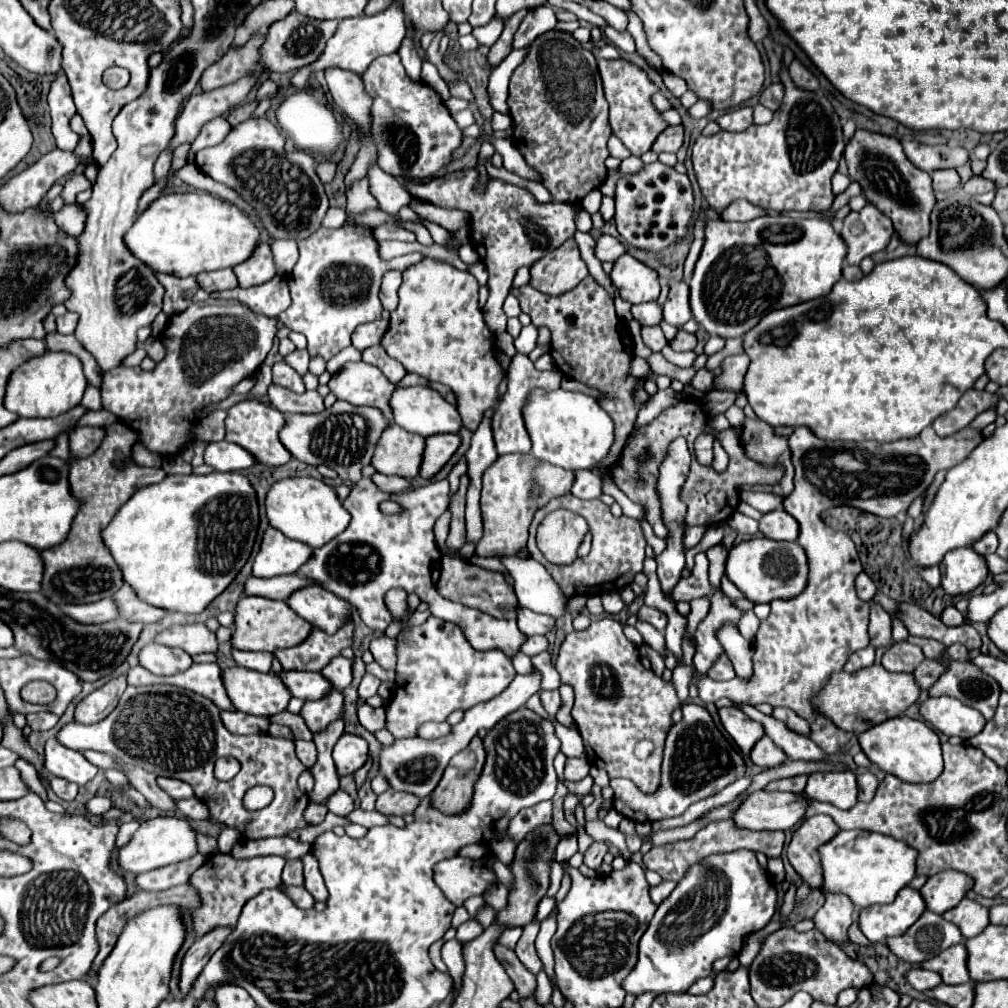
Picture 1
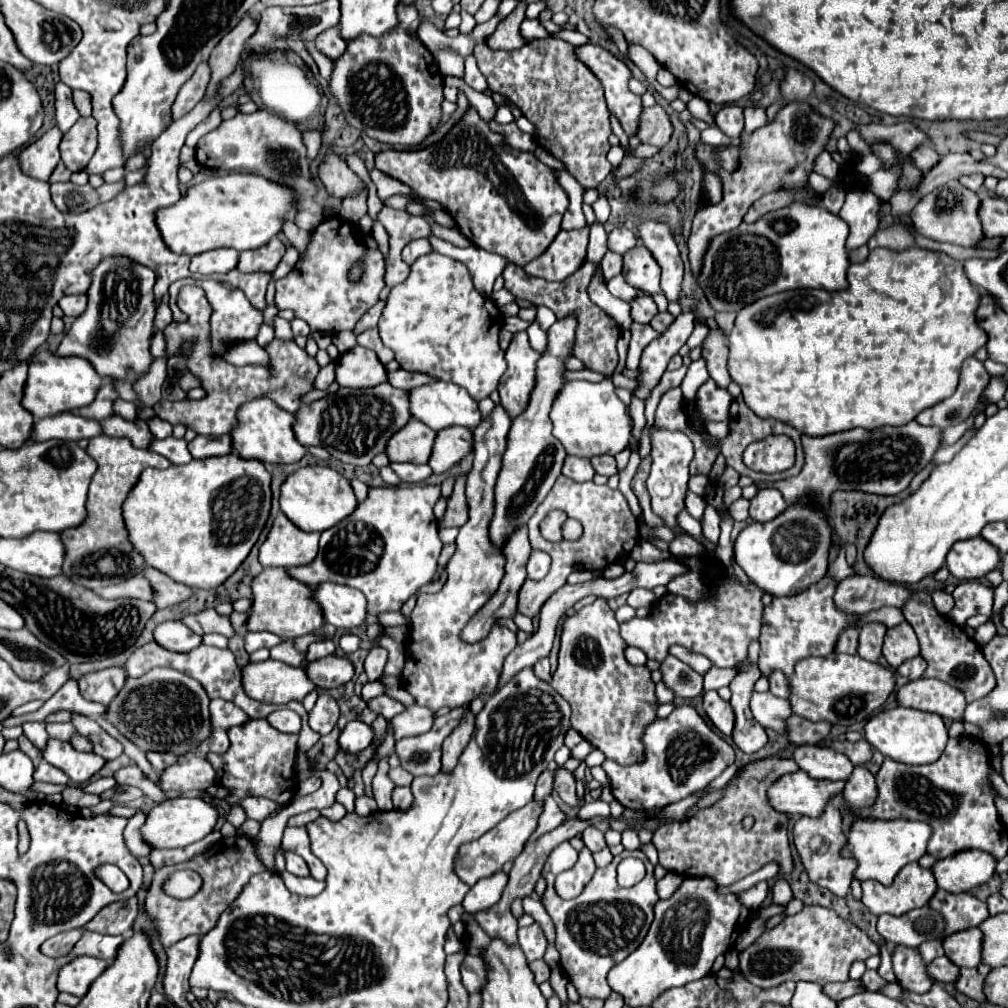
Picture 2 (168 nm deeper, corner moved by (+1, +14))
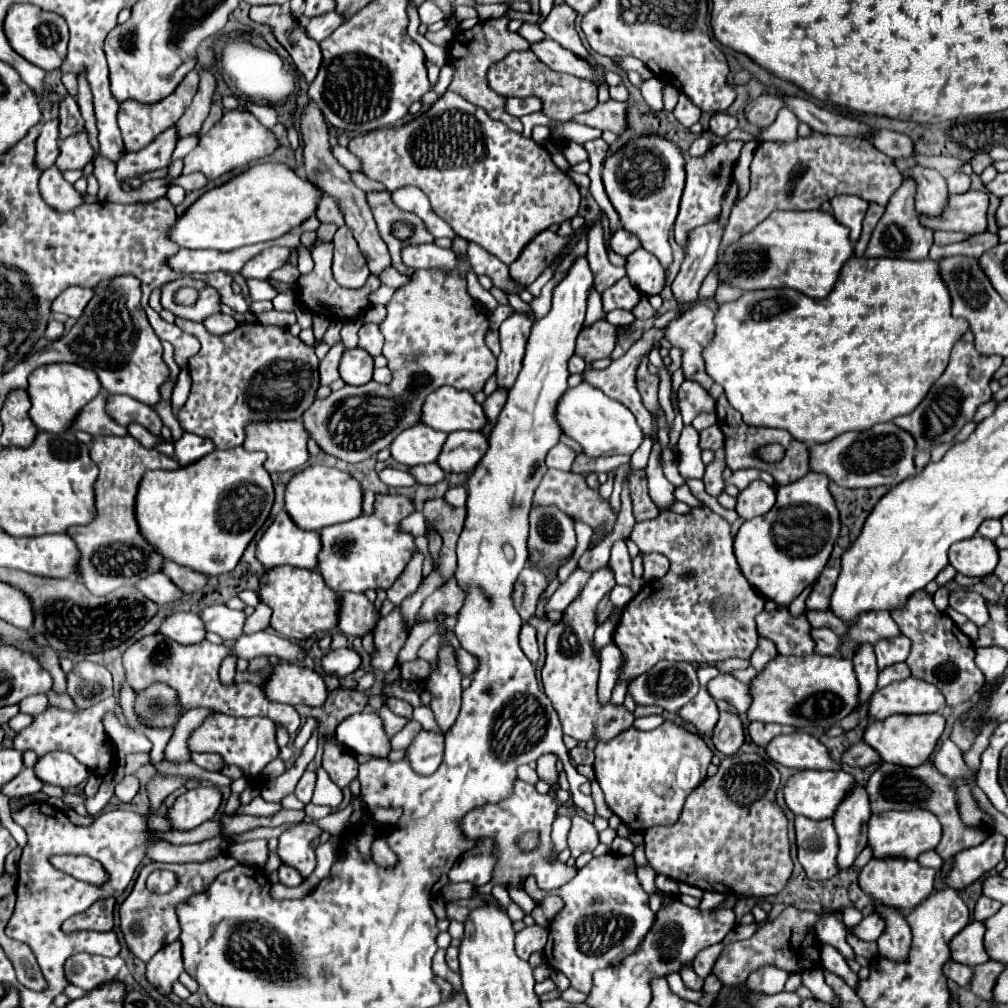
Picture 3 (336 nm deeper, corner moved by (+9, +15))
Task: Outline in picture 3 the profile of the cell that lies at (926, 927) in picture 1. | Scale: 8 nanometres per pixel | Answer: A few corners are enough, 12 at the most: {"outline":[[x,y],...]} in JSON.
{"outline":[[877,913],[863,917],[851,933],[863,941],[877,941],[883,919]]}

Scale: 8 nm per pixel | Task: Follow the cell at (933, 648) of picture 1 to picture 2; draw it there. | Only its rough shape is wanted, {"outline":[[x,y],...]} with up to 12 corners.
{"outline":[[927,592],[903,606],[923,678],[985,698],[995,674],[975,640],[937,614]]}

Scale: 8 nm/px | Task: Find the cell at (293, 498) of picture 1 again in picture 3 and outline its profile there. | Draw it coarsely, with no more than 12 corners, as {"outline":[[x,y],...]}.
{"outline":[[335,467],[299,471],[285,511],[305,531],[357,519],[363,489]]}

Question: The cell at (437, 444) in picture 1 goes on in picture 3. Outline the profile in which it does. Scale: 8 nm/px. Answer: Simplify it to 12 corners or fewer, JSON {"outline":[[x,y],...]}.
{"outline":[[449,433],[437,463],[471,473],[487,449],[483,433]]}

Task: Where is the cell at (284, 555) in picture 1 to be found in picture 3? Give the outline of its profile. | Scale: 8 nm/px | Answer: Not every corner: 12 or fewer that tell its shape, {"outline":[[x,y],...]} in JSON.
{"outline":[[281,511],[257,545],[267,567],[317,569],[321,535]]}

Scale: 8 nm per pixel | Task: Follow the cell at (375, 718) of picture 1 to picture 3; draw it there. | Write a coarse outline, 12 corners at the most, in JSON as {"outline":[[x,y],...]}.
{"outline":[[389,697],[387,705],[395,715],[411,719],[413,707],[403,699]]}

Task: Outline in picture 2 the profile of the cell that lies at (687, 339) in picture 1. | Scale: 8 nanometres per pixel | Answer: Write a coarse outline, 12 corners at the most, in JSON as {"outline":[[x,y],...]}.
{"outline":[[659,312],[653,318],[653,328],[665,332],[675,322],[669,312]]}

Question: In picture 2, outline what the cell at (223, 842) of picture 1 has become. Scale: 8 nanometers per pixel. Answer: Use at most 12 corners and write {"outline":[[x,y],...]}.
{"outline":[[263,797],[239,802],[248,818],[262,822],[276,816],[281,806]]}

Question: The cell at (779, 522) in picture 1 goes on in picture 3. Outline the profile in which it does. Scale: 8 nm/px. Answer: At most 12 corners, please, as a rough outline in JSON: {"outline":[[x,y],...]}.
{"outline":[[753,481],[737,495],[741,519],[765,515],[775,505],[775,489]]}

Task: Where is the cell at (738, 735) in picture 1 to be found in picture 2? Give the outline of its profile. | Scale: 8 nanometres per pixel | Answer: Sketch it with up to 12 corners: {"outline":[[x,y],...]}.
{"outline":[[705,692],[703,708],[721,734],[733,734],[735,714],[717,692]]}

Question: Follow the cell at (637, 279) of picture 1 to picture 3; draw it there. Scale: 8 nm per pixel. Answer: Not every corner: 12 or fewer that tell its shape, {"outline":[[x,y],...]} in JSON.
{"outline":[[645,249],[627,257],[627,277],[645,295],[659,295],[665,269]]}

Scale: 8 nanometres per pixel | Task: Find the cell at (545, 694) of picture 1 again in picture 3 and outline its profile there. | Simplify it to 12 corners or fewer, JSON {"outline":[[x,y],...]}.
{"outline":[[521,627],[519,645],[531,663],[537,663],[539,649],[535,627]]}

